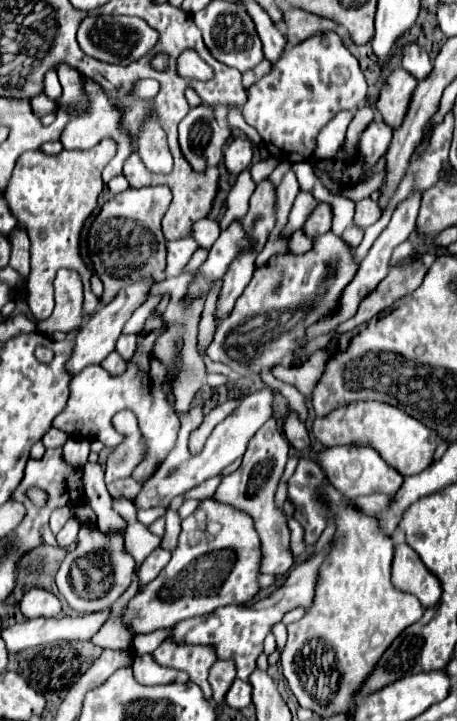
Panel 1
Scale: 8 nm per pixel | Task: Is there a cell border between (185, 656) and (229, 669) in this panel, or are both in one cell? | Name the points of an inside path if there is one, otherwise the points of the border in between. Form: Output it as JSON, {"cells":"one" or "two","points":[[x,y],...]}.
{"cells":"two","points":[[212,701],[213,691],[211,685],[208,683],[208,675],[209,670],[212,668],[212,665],[214,665],[214,663],[217,660]]}

